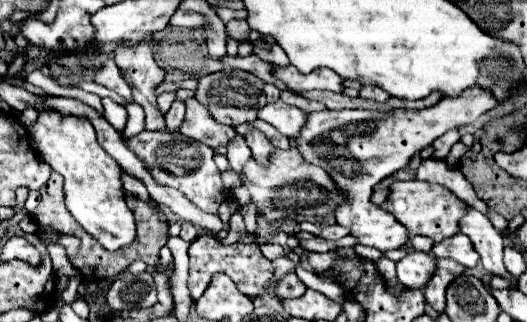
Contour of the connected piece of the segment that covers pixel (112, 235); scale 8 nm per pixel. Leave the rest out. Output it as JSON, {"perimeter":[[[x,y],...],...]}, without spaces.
{"perimeter":[[[41,112],[35,126],[31,128],[31,138],[43,160],[65,178],[65,204],[73,218],[109,252],[115,252],[123,246],[129,246],[135,240],[135,220],[133,212],[125,204],[123,194],[123,170],[121,166],[99,146],[97,136],[89,120],[77,118],[77,116],[61,116],[59,112]]]}

